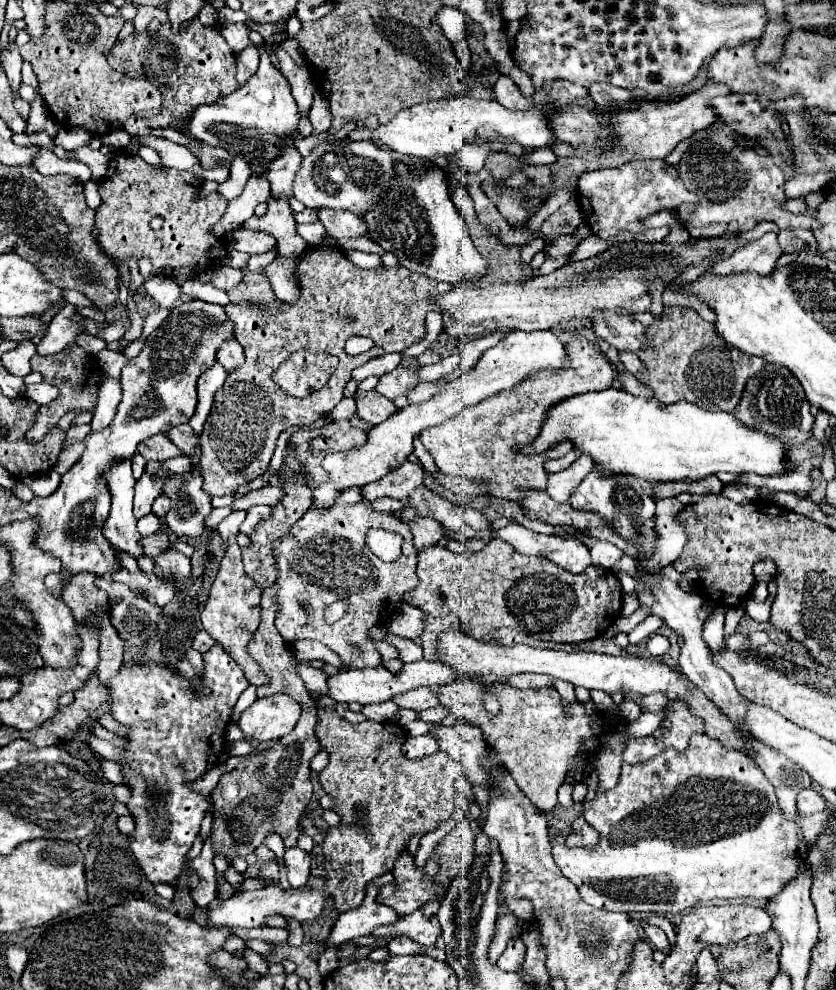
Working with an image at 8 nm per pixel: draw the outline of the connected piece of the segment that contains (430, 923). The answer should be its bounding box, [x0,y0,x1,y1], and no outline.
[372,907,440,947]

